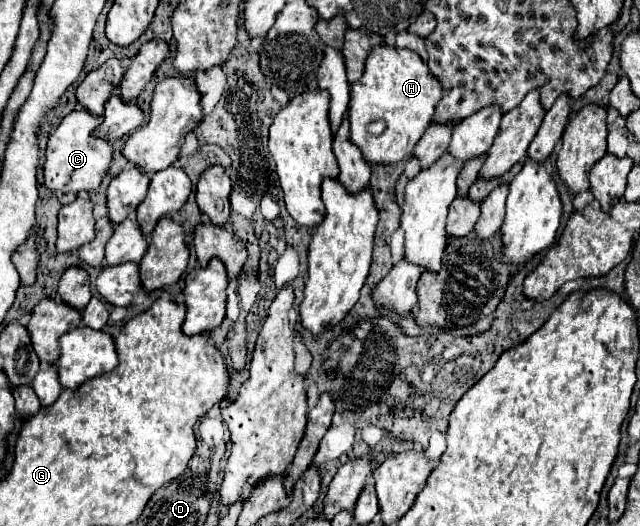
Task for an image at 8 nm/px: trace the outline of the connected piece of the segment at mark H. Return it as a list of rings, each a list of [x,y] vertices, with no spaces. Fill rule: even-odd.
[[[347,29],[341,53],[345,57],[347,79],[349,83],[355,81],[351,85],[351,103],[347,111],[351,141],[361,149],[369,163],[395,165],[409,159],[421,135],[431,125],[435,105],[443,97],[441,81],[429,73],[427,63],[415,51],[389,47],[381,35],[367,33],[365,29]]]

